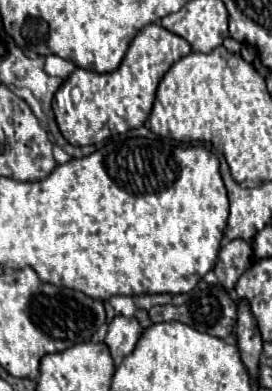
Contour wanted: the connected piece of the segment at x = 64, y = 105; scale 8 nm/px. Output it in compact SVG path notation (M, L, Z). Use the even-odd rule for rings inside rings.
M150 23L130 43L120 67L112 73L96 73L88 69L76 69L56 91L52 111L64 139L72 145L92 145L104 141L114 131L124 133L128 129L144 125L152 111L156 87L164 73L180 57L190 53L190 45L164 29L162 25Z

